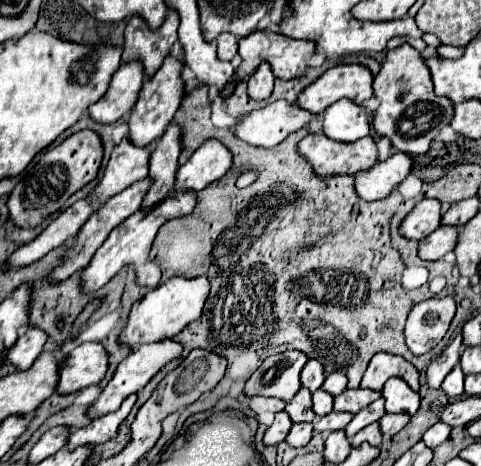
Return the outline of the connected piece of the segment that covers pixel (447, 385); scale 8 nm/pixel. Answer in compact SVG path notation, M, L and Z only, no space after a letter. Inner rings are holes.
M455 366L455 368L451 370L451 374L447 374L447 378L445 378L445 382L443 382L441 388L443 388L445 394L451 396L451 398L463 396L463 380L465 380L465 374L463 374L461 366Z

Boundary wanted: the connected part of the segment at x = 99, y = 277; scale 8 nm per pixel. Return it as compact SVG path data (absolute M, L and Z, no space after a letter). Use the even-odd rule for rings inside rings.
M185 190L185 192L173 192L169 198L149 206L149 208L141 208L135 214L131 214L127 220L123 220L119 226L113 228L113 232L107 236L107 240L101 244L101 248L95 252L93 260L89 262L89 266L83 270L83 290L95 292L99 290L105 282L109 282L123 266L133 264L135 266L135 274L137 274L137 282L143 286L157 286L161 280L161 270L151 264L151 260L147 260L151 244L155 240L157 230L161 228L161 224L165 224L171 218L179 218L179 216L187 216L193 212L193 208L197 206L197 192L195 190Z

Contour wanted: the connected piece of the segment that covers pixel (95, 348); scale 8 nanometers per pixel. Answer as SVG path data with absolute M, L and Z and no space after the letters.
M83 342L75 346L63 362L57 390L61 394L79 392L91 384L99 384L109 368L109 354L101 342Z

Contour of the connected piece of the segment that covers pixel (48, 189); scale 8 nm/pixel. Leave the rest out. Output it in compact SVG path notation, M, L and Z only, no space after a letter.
M93 130L75 132L69 138L65 138L61 144L41 152L39 158L23 172L21 180L9 194L7 208L9 208L9 218L13 220L13 224L21 228L39 226L41 220L57 212L71 194L75 194L85 184L97 178L101 160L103 160L103 142L99 134Z

